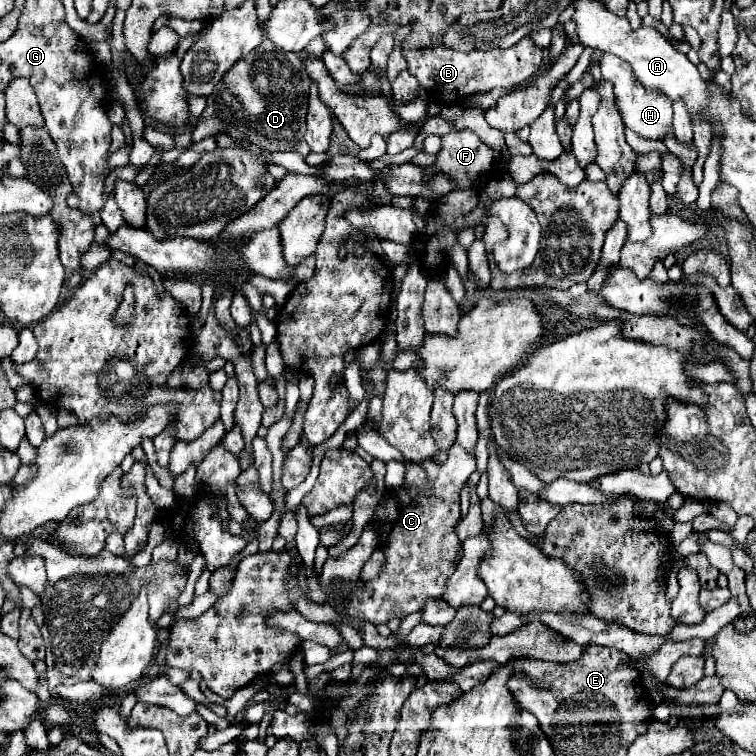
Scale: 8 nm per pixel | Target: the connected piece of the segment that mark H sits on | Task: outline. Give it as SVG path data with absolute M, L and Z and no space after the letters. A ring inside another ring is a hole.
M602 55L602 77L606 81L614 83L614 95L618 103L618 111L622 115L622 121L628 129L638 133L644 139L654 139L654 141L664 141L668 135L672 135L672 101L668 97L656 95L656 93L646 93L642 85L638 85L638 79L634 77L630 65L618 57Z

